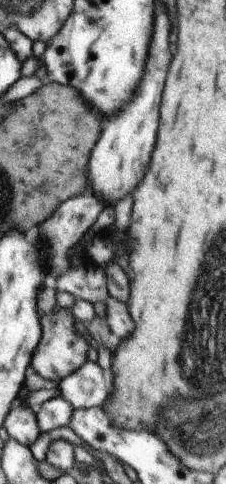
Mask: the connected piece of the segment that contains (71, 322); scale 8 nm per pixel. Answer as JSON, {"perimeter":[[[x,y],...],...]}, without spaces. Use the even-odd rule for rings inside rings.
{"perimeter":[[[54,307],[50,315],[42,315],[42,335],[38,347],[32,355],[32,368],[52,383],[60,383],[67,375],[76,371],[87,359],[89,349],[88,340],[76,331],[76,319],[71,309]]]}

